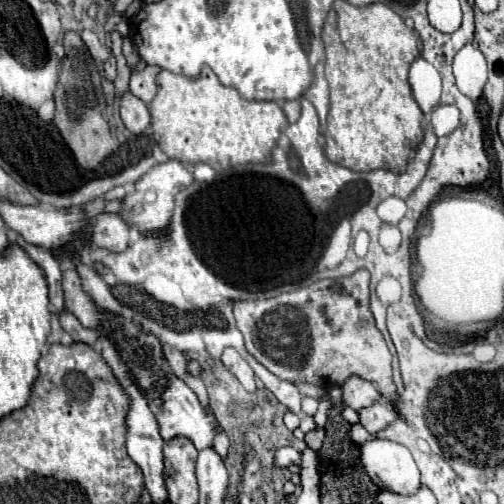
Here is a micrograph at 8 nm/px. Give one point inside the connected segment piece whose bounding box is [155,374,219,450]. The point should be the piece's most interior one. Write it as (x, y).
(181, 414)

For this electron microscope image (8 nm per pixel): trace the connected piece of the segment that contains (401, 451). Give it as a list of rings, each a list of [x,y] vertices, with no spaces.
[[[369,440],[361,448],[361,462],[369,478],[395,494],[411,496],[421,488],[421,474],[411,452],[389,440]]]

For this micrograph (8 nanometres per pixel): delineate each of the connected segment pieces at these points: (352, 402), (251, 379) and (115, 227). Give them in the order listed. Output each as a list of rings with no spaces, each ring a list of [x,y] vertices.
[[[351,376],[347,382],[341,384],[341,388],[343,388],[343,402],[347,406],[351,406],[353,410],[367,408],[367,406],[379,402],[379,398],[381,398],[379,390],[371,382],[367,382],[359,376]]]
[[[227,348],[221,356],[221,362],[225,364],[225,368],[229,372],[233,372],[237,376],[237,380],[241,382],[241,386],[247,390],[247,392],[255,392],[257,386],[255,386],[255,372],[251,370],[251,366],[239,356],[239,352]]]
[[[101,214],[95,220],[91,242],[111,252],[125,250],[129,246],[129,226],[119,214]]]

